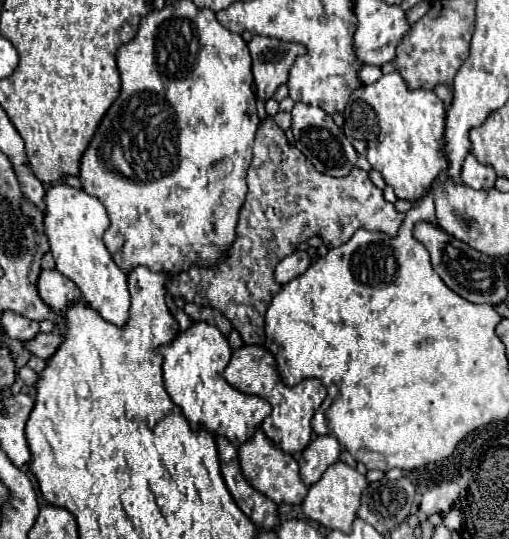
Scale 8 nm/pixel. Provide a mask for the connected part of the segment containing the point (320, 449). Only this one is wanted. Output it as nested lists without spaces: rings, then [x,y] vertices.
[[[332,435],[316,437],[298,457],[300,475],[306,487],[318,483],[318,479],[324,475],[324,471],[334,465],[340,457],[340,445]]]

